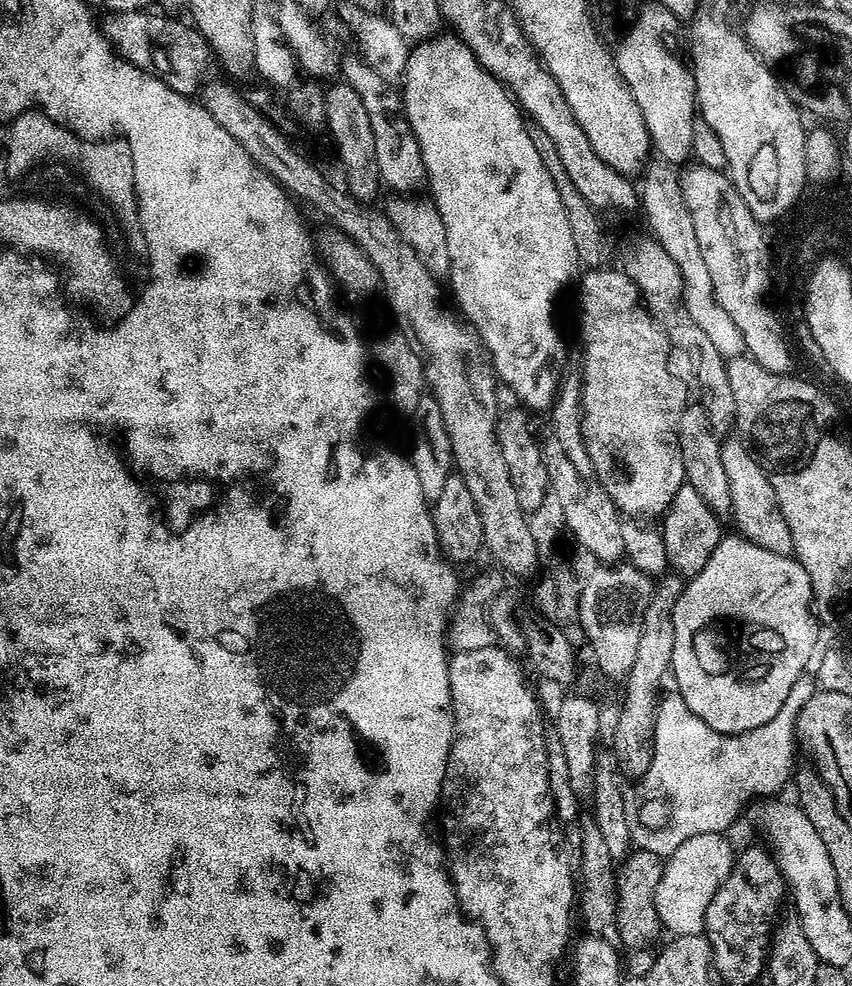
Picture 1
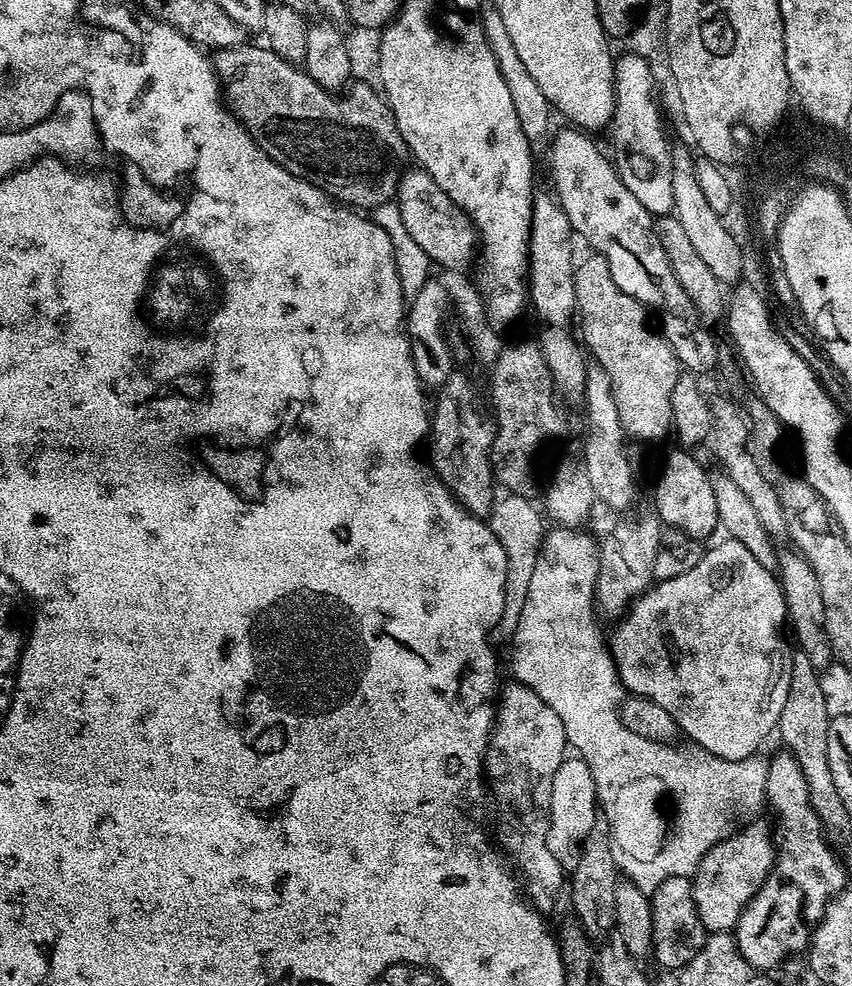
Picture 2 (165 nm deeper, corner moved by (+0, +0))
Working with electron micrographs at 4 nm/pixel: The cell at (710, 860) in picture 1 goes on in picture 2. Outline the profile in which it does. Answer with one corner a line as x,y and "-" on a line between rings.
753,823
725,840
719,840
703,856
691,877
694,906
705,933
732,932
742,910
768,880
776,862
777,849
774,847
773,833
771,836
767,826
760,823

